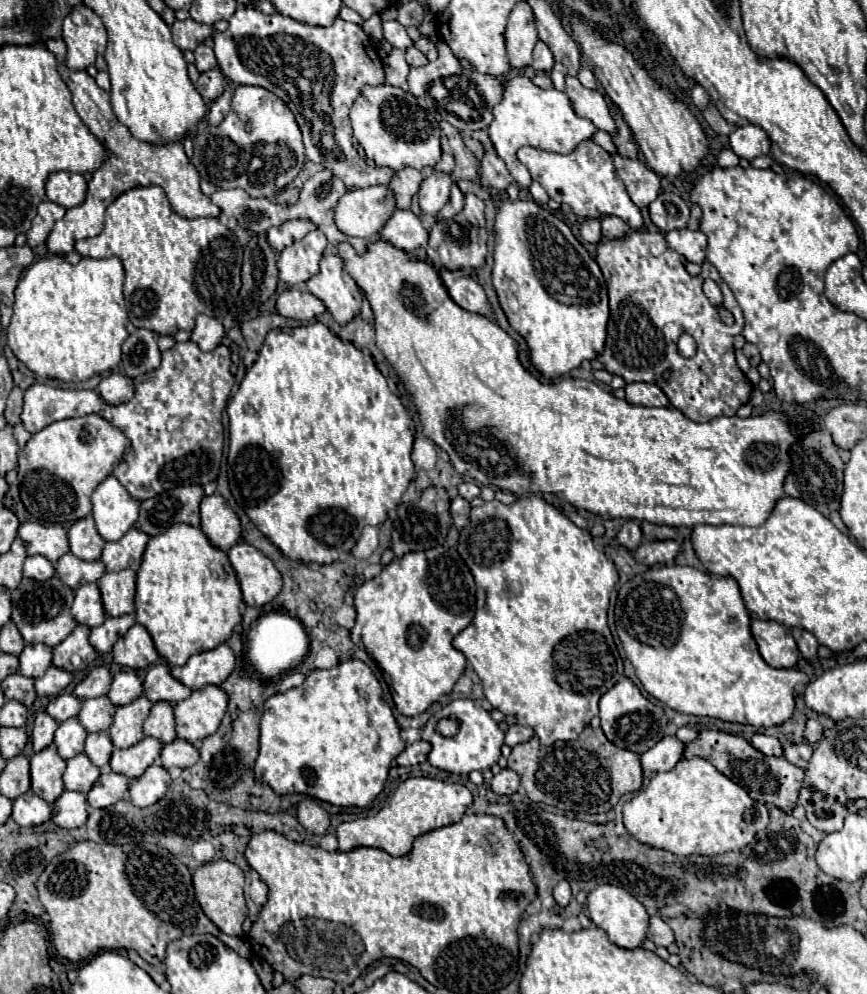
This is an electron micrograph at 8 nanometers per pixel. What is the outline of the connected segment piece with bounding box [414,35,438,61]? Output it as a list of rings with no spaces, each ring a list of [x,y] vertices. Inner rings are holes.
[[[422,35],[414,45],[416,45],[416,47],[418,47],[430,61],[436,61],[436,59],[438,59],[438,49],[436,49],[436,45],[434,45],[428,37]]]

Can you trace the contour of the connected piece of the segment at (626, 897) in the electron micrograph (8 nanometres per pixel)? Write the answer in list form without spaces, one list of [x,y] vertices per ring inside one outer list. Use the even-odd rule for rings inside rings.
[[[600,885],[588,893],[586,907],[590,911],[592,923],[598,925],[600,929],[604,929],[608,933],[608,939],[614,945],[624,947],[624,949],[636,949],[646,939],[648,913],[644,909],[644,905],[640,905],[640,901],[636,901],[636,897],[632,897],[626,889],[622,889],[618,885]]]

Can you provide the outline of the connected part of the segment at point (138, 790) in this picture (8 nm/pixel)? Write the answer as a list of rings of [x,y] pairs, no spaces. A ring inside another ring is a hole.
[[[154,763],[136,781],[130,783],[128,787],[130,801],[136,807],[150,807],[164,797],[164,793],[168,791],[168,785],[170,785],[168,771],[160,763]]]

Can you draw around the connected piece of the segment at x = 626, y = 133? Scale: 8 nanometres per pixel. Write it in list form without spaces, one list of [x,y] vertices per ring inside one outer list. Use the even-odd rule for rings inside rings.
[[[610,103],[610,113],[614,117],[614,121],[617,126],[617,133],[612,135],[614,143],[616,143],[616,149],[618,149],[618,155],[622,157],[628,157],[628,159],[635,159],[638,156],[638,149],[636,144],[632,140],[632,133],[620,113],[620,109]]]

